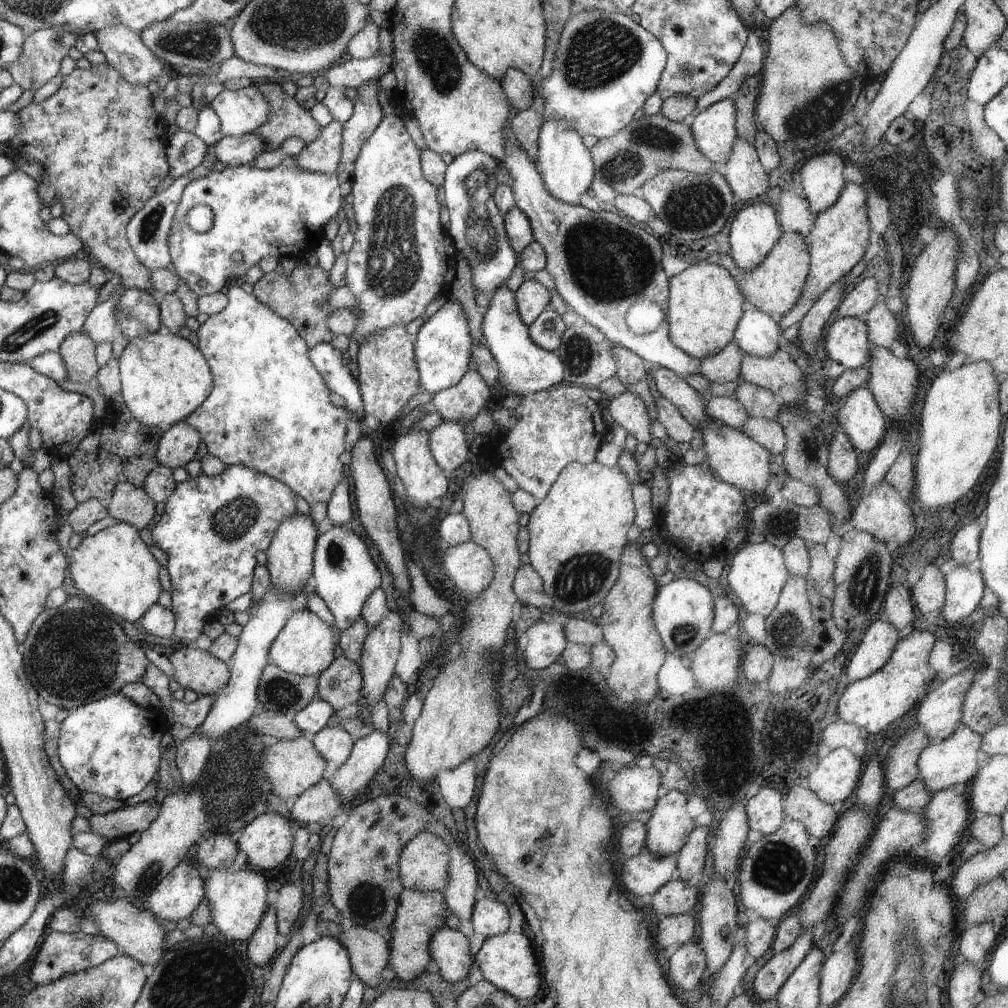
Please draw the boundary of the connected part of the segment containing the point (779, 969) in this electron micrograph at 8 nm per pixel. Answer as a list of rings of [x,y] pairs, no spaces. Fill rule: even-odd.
[[[803,930],[801,936],[785,952],[779,952],[777,956],[769,958],[767,964],[763,968],[759,968],[759,972],[755,974],[751,984],[753,984],[755,996],[763,1004],[777,996],[777,992],[781,990],[781,986],[785,984],[789,974],[801,964],[805,954],[813,948],[811,932],[813,930]]]

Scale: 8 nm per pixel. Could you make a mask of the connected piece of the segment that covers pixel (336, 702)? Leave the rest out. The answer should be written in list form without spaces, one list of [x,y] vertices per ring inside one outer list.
[[[337,658],[325,672],[317,676],[317,694],[315,698],[321,698],[329,702],[335,712],[343,710],[349,704],[355,704],[361,700],[361,670],[355,662],[349,658]]]

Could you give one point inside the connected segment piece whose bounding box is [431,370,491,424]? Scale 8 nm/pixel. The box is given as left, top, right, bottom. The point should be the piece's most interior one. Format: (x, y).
(458, 404)

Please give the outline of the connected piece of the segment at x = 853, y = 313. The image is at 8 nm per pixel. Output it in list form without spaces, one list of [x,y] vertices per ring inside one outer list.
[[[865,278],[859,284],[855,284],[851,292],[845,290],[843,300],[837,306],[837,316],[861,320],[877,302],[879,302],[877,282],[873,278]]]

